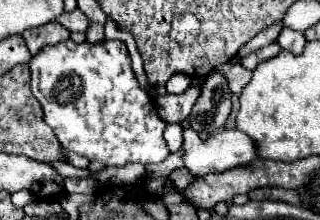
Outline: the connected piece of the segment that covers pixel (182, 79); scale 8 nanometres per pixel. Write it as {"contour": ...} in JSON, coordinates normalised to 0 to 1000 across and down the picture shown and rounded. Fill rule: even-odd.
{"contour":[[[541,341],[516,377],[516,395],[522,395],[522,423],[572,423],[591,395],[591,377],[597,377],[591,350],[578,350],[578,341]]]}

